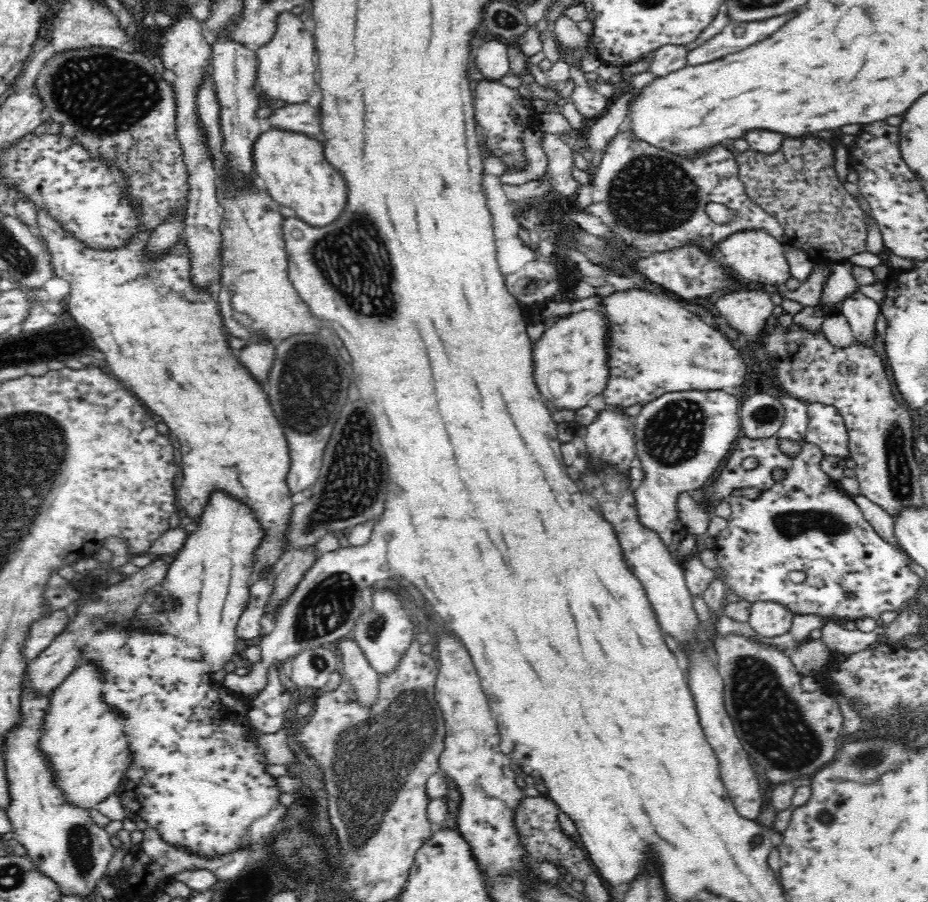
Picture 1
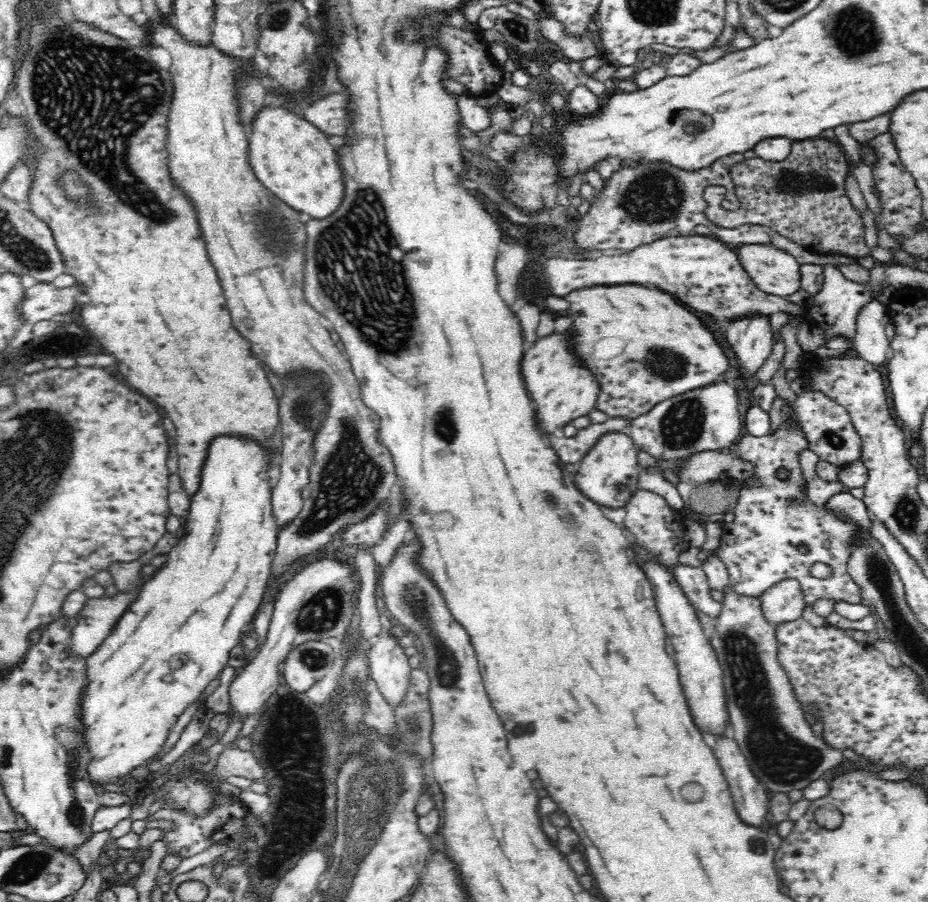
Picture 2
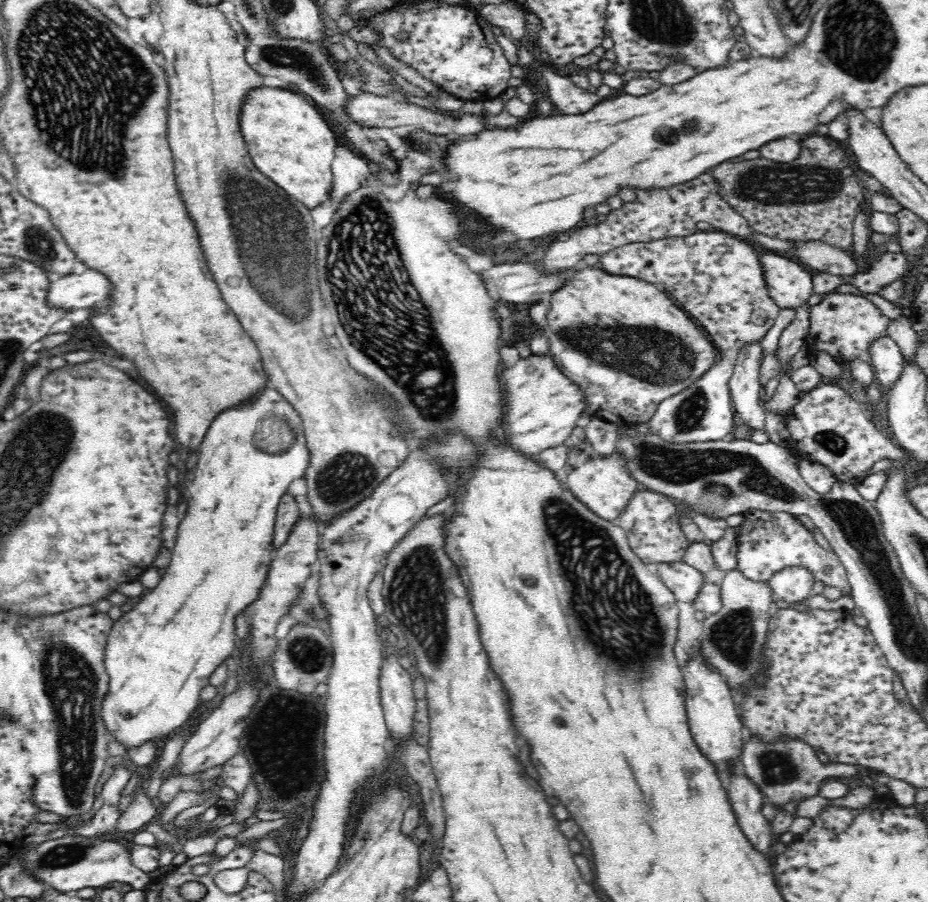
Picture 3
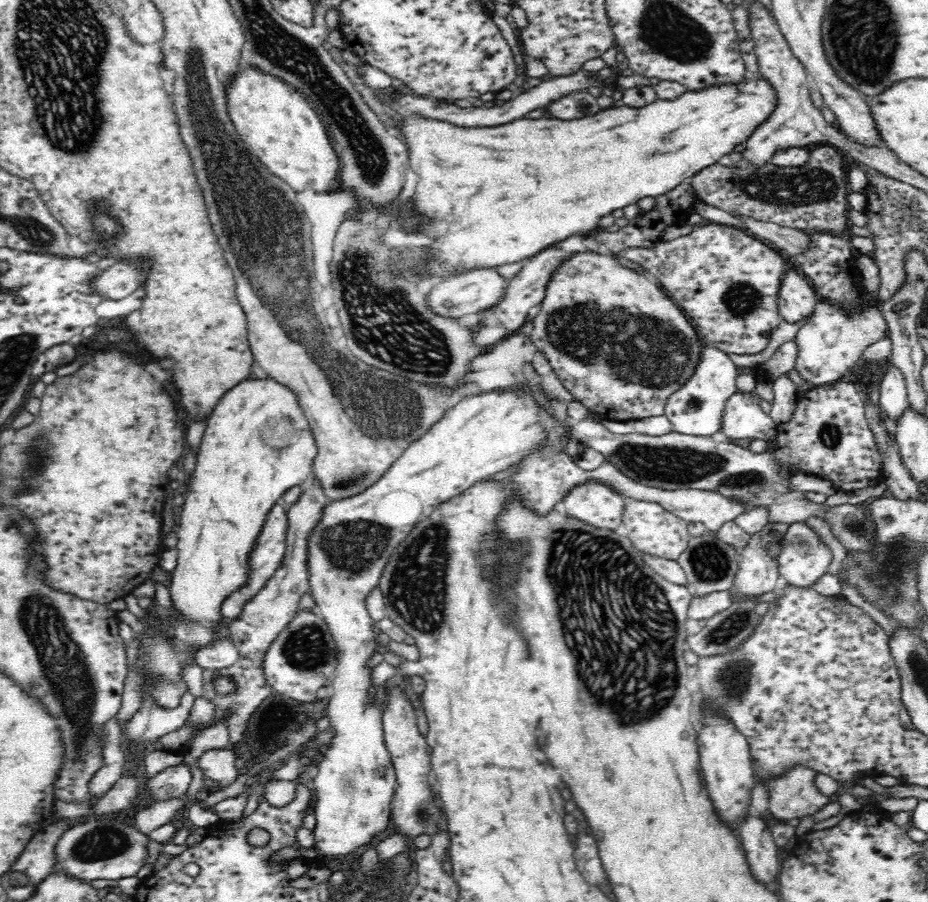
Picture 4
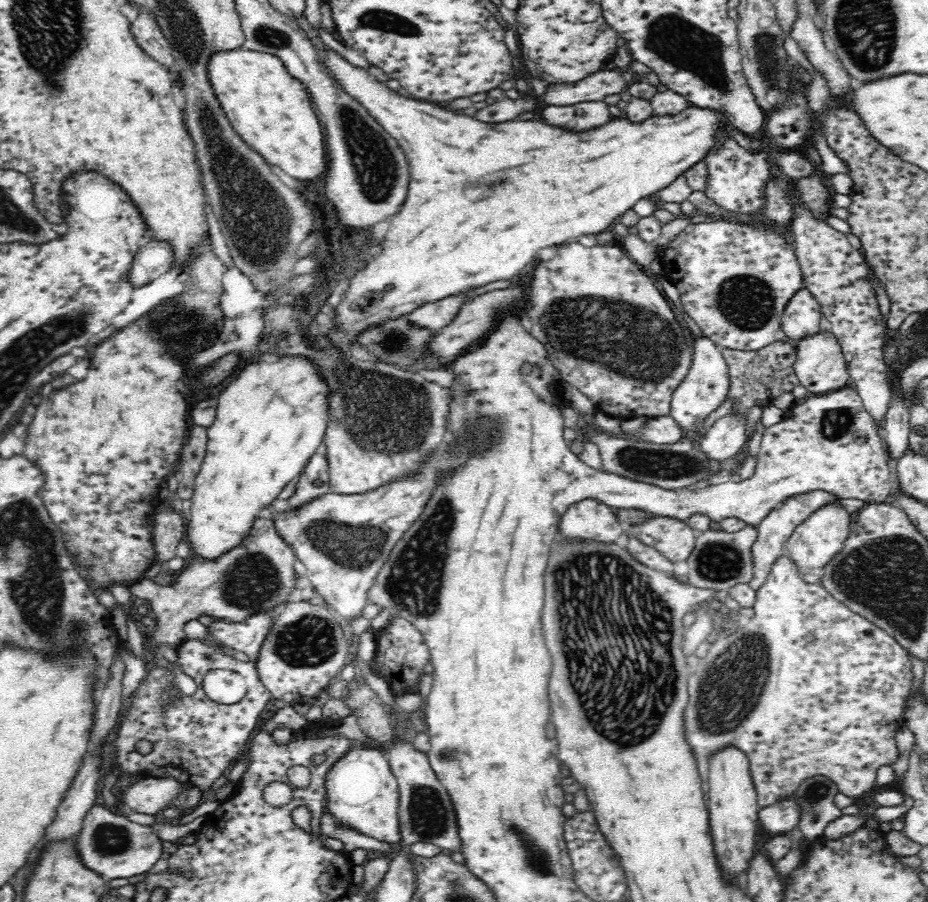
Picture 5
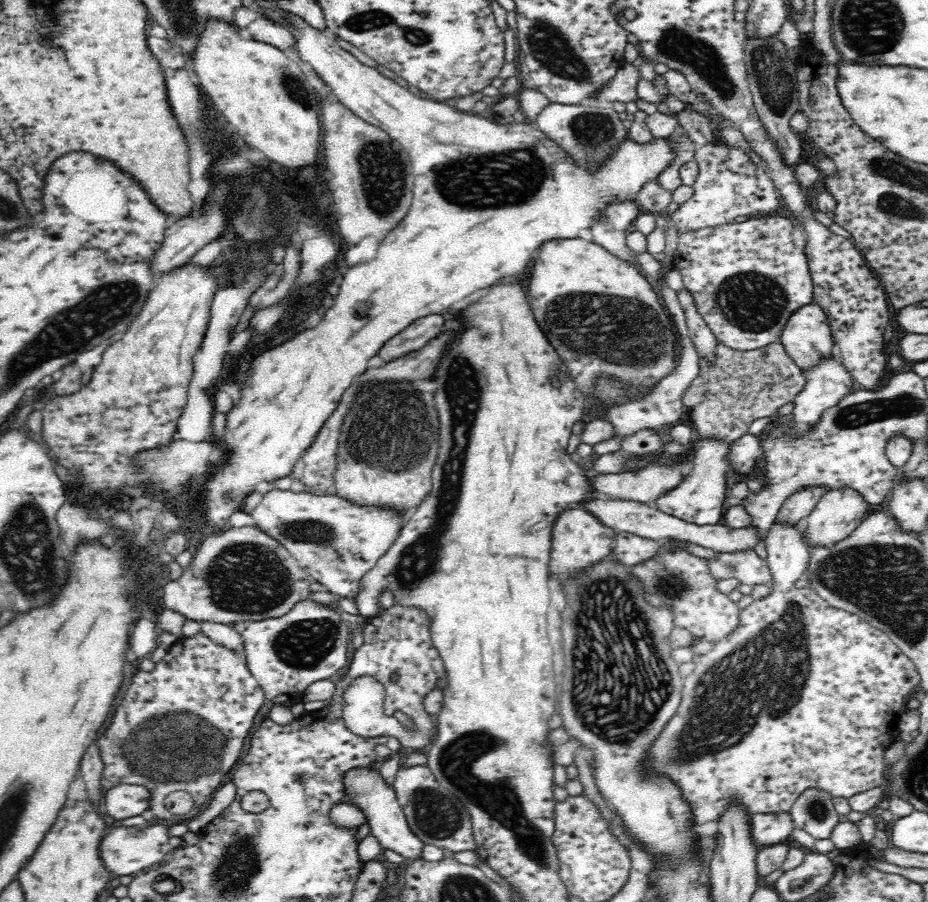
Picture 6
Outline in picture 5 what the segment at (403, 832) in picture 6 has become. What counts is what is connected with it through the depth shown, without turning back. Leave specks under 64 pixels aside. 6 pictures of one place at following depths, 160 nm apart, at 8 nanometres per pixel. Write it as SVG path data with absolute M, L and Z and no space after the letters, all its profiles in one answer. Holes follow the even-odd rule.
M360 744L352 746L340 755L334 764L330 765L326 774L325 812L328 812L338 828L350 828L364 836L376 838L380 842L389 842L394 846L399 839L398 822L399 785L390 768L386 751L380 750L374 744Z

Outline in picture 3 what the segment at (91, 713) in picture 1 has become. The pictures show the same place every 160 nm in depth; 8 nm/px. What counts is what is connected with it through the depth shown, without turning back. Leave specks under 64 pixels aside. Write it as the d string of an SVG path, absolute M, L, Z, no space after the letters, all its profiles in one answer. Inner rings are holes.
M268 386L262 390L252 403L240 408L232 408L230 412L222 412L218 420L210 426L210 432L206 434L199 448L198 463L194 471L194 479L184 488L183 498L186 499L187 512L179 522L177 528L178 537L171 552L171 560L167 567L161 570L160 580L154 588L146 589L134 606L128 612L122 613L113 621L110 632L107 632L105 647L103 652L103 667L107 676L107 691L102 697L99 716L106 729L108 740L118 742L126 753L141 748L147 743L156 743L166 736L171 737L178 733L187 721L192 720L198 704L200 704L200 694L202 688L208 686L210 676L217 670L218 666L225 662L234 652L238 637L236 636L236 618L243 614L250 604L258 600L262 588L265 587L268 578L270 564L273 560L274 546L274 526L277 508L281 496L287 492L288 487L294 481L304 478L306 467L309 463L309 453L305 445L303 433L303 422L293 405L286 400L276 389Z

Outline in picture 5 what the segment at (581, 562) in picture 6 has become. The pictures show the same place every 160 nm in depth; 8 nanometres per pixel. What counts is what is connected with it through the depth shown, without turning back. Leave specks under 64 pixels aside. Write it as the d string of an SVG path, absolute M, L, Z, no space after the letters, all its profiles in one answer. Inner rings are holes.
M586 497L571 504L558 528L570 537L614 542L625 531L616 510L596 497Z

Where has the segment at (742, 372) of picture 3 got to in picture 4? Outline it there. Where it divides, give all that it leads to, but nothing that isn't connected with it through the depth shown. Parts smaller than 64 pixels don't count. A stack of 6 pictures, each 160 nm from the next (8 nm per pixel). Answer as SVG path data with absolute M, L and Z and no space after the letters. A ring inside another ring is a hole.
M734 391L727 400L722 422L721 431L730 441L749 438L765 440L769 445L771 445L778 436L778 423L762 410L760 407L760 396L758 396L754 391Z

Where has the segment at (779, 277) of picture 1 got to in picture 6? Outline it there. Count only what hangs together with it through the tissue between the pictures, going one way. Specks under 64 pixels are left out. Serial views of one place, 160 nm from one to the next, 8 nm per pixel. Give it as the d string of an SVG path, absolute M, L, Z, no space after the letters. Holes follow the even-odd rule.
M813 302L788 317L779 340L802 370L814 366L822 355L832 355L834 346L827 316Z

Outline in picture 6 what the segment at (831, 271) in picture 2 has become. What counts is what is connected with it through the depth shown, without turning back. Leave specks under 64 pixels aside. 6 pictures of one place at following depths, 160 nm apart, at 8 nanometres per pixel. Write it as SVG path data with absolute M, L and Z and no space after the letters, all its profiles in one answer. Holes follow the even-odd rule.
M822 355L810 368L804 368L802 375L805 387L793 400L793 432L804 432L810 424L815 423L820 413L830 405L834 406L843 396L852 392L853 379L846 368L833 355Z

